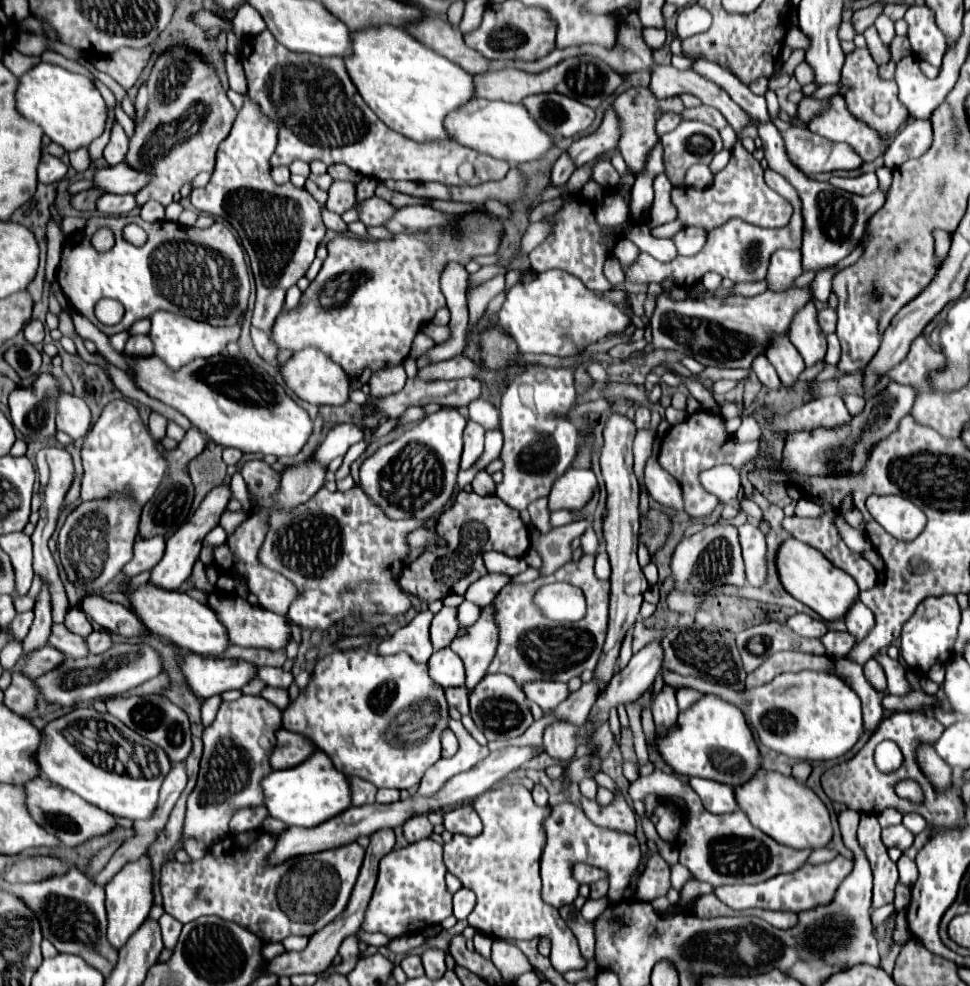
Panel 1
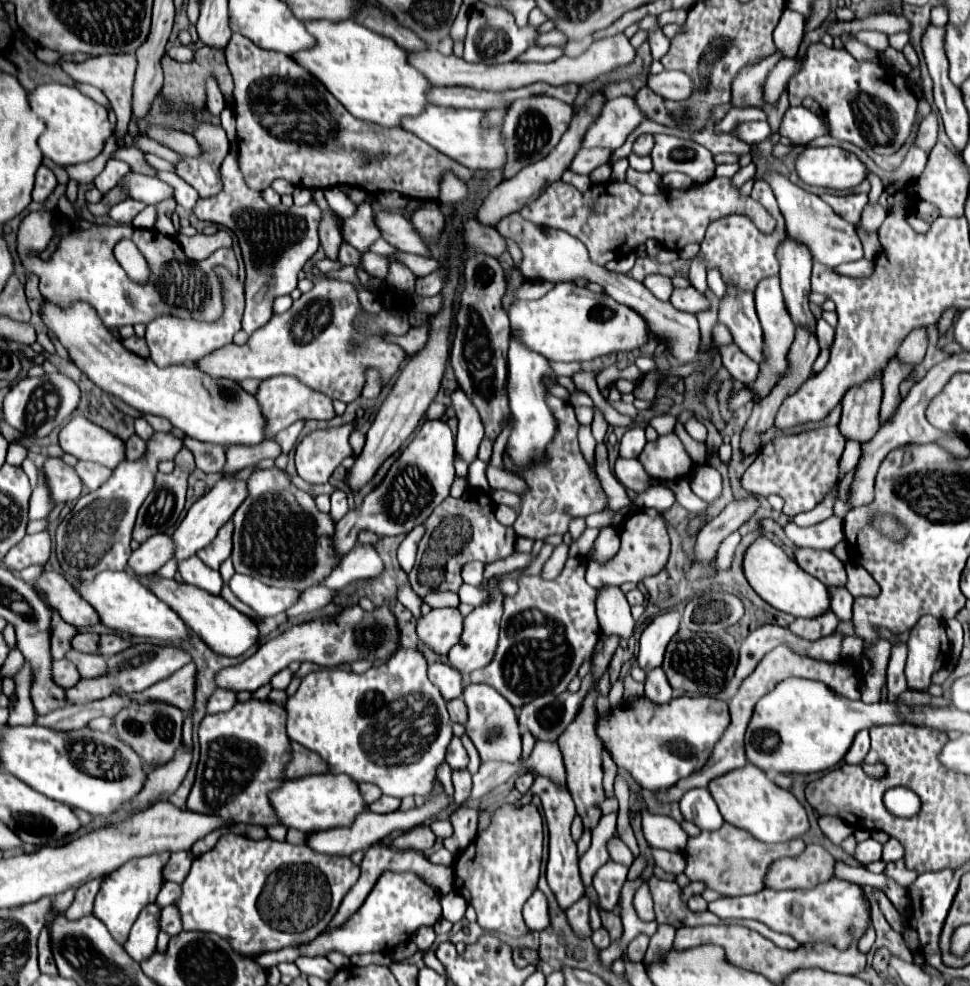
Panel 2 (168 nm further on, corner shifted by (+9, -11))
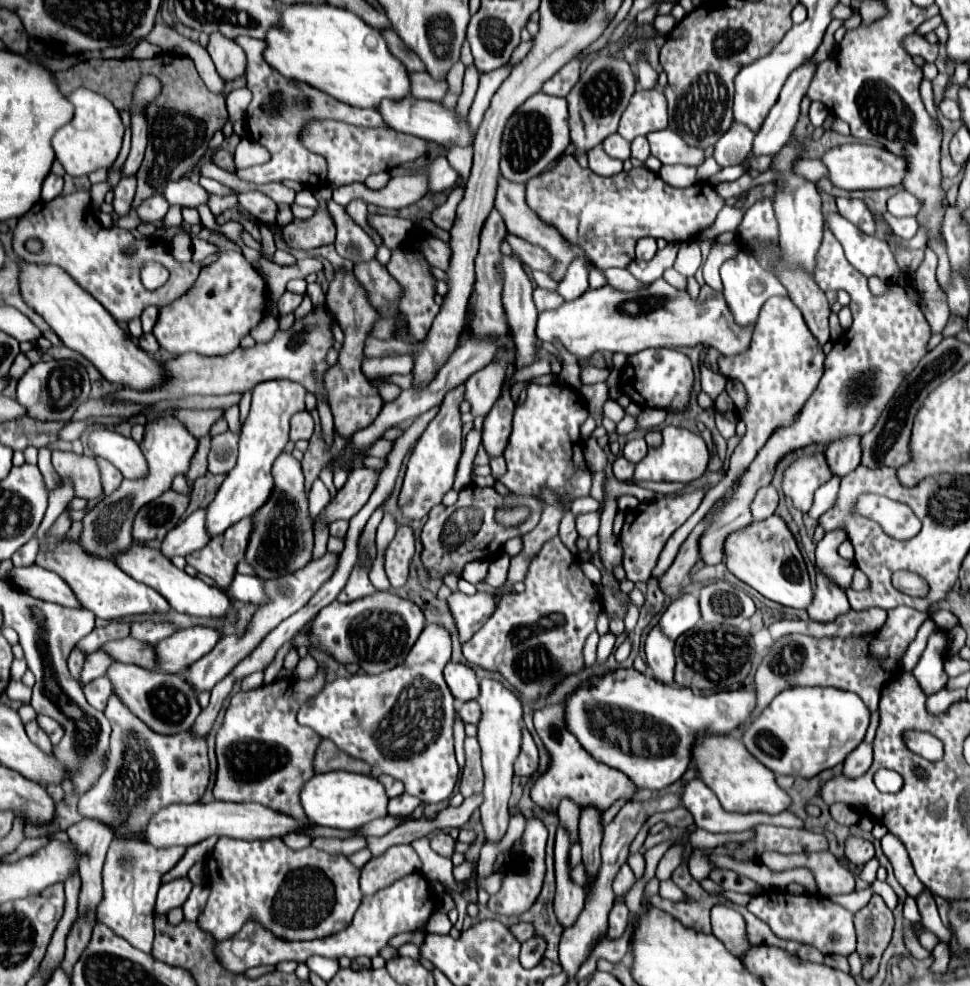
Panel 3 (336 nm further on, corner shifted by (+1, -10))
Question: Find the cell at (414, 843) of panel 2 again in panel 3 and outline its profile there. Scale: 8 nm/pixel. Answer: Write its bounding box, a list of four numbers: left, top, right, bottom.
[431,830,457,858]

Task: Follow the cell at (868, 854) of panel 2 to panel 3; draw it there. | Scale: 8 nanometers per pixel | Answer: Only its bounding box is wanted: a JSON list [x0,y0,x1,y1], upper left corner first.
[845,836,875,866]

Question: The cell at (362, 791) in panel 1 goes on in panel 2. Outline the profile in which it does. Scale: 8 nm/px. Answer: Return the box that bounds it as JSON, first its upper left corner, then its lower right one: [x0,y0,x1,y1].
[359,783,381,805]

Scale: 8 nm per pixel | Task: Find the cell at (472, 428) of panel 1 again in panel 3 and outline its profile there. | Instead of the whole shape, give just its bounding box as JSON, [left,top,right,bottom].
[467,346,515,416]

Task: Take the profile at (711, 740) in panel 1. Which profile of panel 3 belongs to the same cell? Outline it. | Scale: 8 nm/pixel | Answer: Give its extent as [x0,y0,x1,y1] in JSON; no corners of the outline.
[565,668,757,792]

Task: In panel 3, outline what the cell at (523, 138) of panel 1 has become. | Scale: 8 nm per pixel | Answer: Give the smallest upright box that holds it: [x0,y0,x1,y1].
[375,96,473,146]

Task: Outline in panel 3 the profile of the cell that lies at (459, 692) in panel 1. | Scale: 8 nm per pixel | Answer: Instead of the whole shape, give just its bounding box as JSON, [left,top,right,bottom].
[459,700,481,724]

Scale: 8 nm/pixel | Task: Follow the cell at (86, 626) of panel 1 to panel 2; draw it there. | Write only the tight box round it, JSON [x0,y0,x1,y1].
[71,633,99,653]

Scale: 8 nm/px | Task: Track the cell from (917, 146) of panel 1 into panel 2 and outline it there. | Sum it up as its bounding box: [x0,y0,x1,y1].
[913,115,937,153]

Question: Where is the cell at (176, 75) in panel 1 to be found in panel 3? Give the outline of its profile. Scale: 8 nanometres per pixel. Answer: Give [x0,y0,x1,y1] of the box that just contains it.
[209,194,237,216]

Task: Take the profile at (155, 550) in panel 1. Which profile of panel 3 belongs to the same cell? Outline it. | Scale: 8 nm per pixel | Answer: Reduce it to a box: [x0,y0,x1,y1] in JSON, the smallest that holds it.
[161,508,211,558]

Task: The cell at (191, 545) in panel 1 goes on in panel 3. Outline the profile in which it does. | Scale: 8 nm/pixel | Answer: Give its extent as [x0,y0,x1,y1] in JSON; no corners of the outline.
[207,380,305,536]

